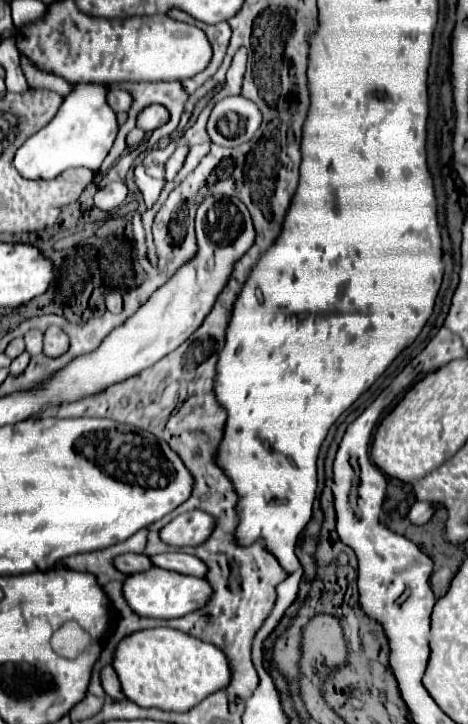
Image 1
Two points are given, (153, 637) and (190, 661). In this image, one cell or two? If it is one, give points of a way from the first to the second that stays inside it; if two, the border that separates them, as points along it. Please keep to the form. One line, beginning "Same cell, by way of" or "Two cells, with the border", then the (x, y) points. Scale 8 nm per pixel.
Same cell, by way of (177, 638)

